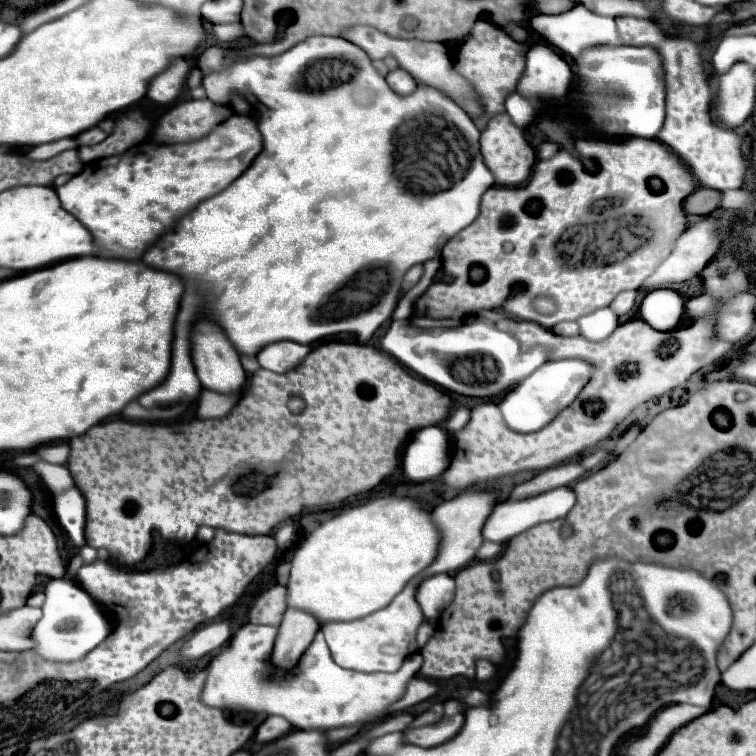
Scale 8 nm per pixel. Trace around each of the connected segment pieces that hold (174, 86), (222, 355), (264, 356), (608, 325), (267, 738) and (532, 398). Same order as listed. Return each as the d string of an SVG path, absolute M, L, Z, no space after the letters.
M181 58L171 60L171 64L163 72L159 72L155 80L149 82L147 98L157 106L171 104L179 96L179 90L187 78L187 72L189 72L187 62L183 62Z
M197 322L193 328L191 342L193 342L193 364L203 388L219 394L235 394L243 388L247 374L239 362L239 354L235 352L231 342L223 336L221 328L217 328L211 322Z
M275 342L265 346L259 354L257 360L263 368L283 374L303 362L303 358L311 352L311 346L307 344L297 344L297 342Z
M599 308L577 322L581 326L581 336L587 340L603 340L617 328L617 314L611 308Z
M267 716L261 726L257 728L257 734L255 734L255 740L265 744L265 742L271 742L271 740L277 740L279 736L285 736L287 732L291 732L291 724L285 720L285 718L279 718L279 716Z
M583 360L549 362L549 376L547 376L547 362L545 362L545 372L541 368L537 368L517 388L513 388L503 400L499 400L497 408L499 408L505 424L511 430L515 430L515 432L535 432L535 430L543 428L543 424L551 422L557 416L557 412L561 412L567 404L571 404L571 400L575 400L575 396L579 392L577 386L583 388L583 384L587 384L589 376L591 376L591 366Z

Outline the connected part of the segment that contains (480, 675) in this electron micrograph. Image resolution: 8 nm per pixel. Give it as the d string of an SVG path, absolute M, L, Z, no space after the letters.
M487 660L477 662L477 680L479 682L493 678L493 674L495 674L495 666L491 662L487 662Z

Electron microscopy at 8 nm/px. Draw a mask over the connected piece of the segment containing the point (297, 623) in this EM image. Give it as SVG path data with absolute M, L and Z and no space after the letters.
M287 608L271 654L273 666L281 670L293 670L301 654L311 644L317 630L319 624L313 620L313 616L309 616L307 612L299 612L295 608Z

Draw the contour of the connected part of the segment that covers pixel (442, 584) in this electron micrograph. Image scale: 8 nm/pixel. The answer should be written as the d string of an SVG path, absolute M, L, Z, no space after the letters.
M449 574L425 578L417 588L417 602L427 618L439 618L441 608L447 608L455 596L455 580Z

